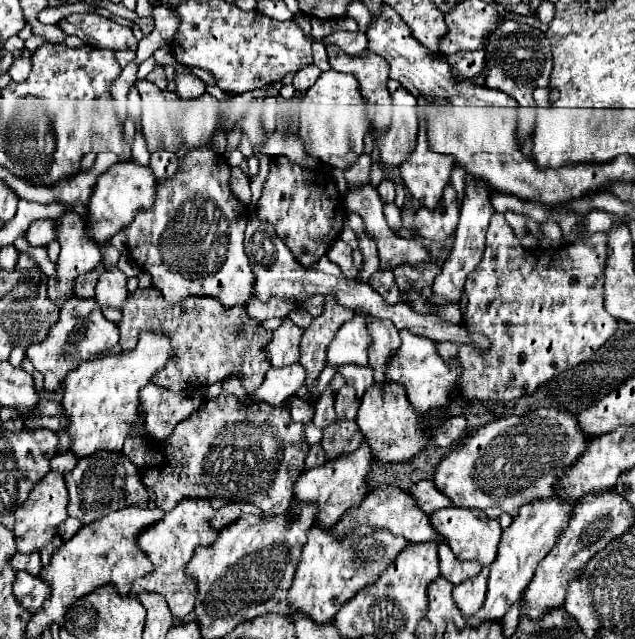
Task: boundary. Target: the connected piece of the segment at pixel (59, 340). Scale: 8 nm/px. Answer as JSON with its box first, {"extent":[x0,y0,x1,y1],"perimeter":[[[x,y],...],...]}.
{"extent":[26,298,118,392],"perimeter":[[[70,298],[64,302],[60,310],[60,320],[50,328],[46,342],[34,344],[26,350],[26,356],[32,360],[34,368],[44,374],[44,390],[56,392],[64,382],[66,374],[74,370],[82,360],[94,360],[102,352],[114,348],[118,344],[118,328],[108,322],[96,300],[78,300]]]}

